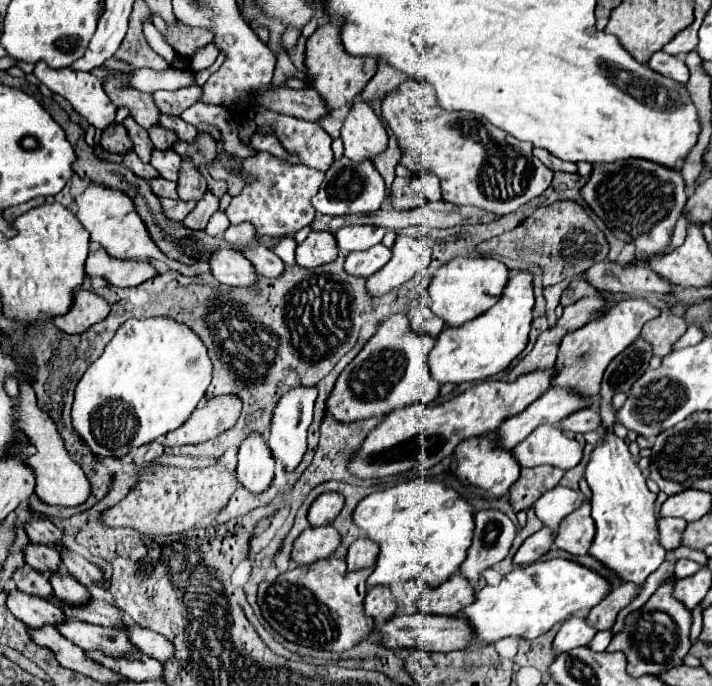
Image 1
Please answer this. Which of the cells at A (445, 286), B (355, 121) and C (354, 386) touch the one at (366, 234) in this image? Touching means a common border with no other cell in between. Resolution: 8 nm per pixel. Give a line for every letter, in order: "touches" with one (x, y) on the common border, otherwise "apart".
A: apart
B: apart
C: apart

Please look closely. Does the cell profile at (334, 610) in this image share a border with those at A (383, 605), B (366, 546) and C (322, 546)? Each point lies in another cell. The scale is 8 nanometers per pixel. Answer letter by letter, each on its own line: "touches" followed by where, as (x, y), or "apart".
A: touches (363, 608)
B: touches (359, 569)
C: touches (313, 562)

